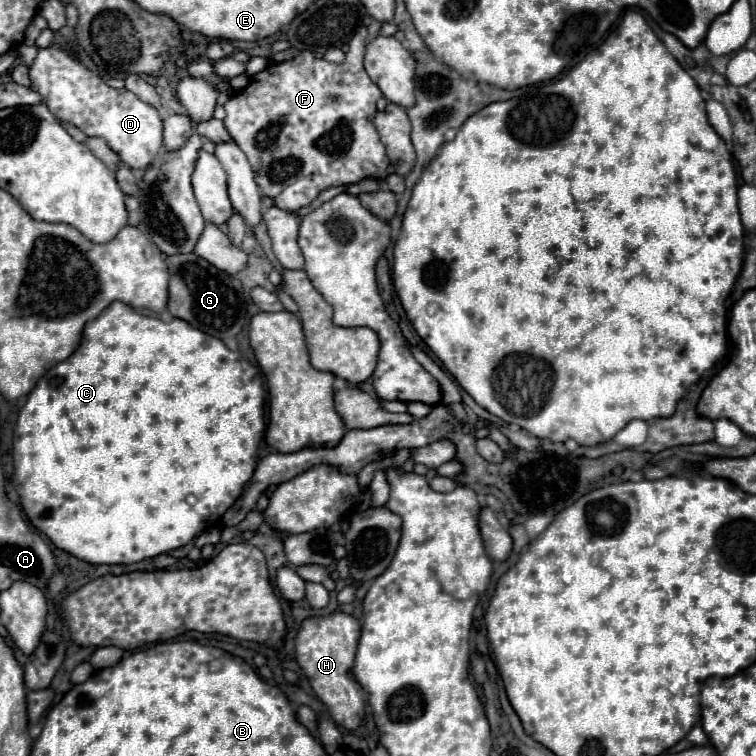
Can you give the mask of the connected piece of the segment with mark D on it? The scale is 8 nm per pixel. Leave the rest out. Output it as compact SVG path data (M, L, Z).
M58 47L40 49L30 65L32 89L38 91L48 109L62 121L76 125L82 133L102 137L130 169L146 169L162 151L162 115L136 95L120 93L106 85L94 71L72 59Z

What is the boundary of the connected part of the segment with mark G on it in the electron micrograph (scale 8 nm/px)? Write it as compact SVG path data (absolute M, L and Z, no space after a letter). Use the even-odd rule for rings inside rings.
M194 253L188 255L172 255L166 259L170 269L170 285L168 285L168 313L188 321L196 329L220 337L222 341L232 341L244 329L248 319L248 295L242 283Z

